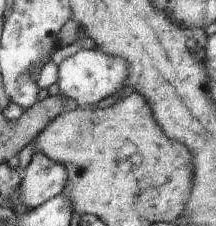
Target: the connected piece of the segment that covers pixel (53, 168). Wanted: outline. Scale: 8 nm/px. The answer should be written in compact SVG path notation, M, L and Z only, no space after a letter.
M41 153L31 158L29 166L21 173L19 202L27 208L39 207L43 202L58 196L64 190L66 180L65 170L61 164L54 162Z

